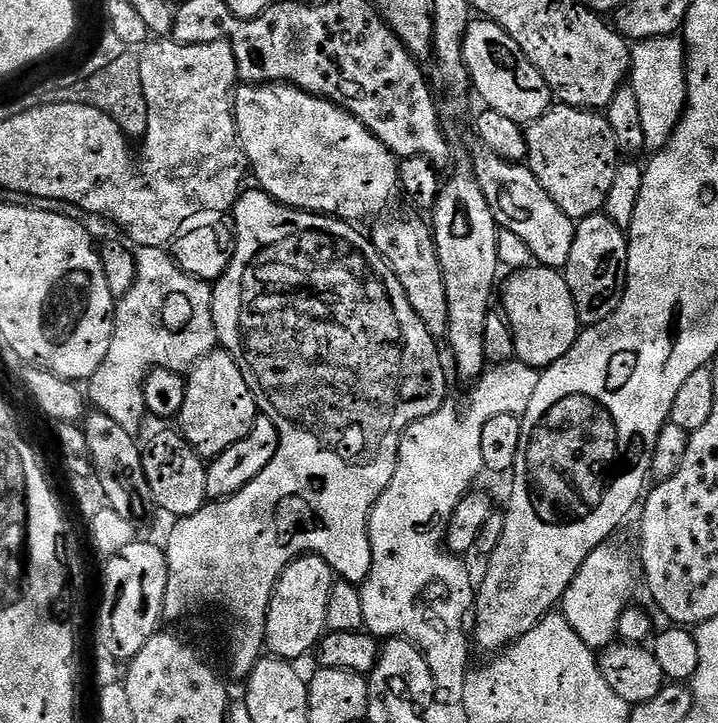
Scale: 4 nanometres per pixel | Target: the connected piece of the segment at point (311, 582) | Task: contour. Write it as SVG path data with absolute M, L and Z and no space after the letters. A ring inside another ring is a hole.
M300 556L278 578L272 601L268 607L264 643L267 651L277 660L300 662L304 655L311 653L320 644L325 635L328 623L326 622L326 606L330 606L330 590L334 583L332 567L320 556Z

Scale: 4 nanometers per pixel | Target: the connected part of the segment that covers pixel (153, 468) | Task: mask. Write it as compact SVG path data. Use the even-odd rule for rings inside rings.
M179 431L158 433L149 442L148 448L146 444L143 454L142 470L146 470L146 482L150 486L152 503L157 509L160 507L162 511L169 512L172 518L179 518L202 510L209 503L206 490L208 464L205 457L199 456Z

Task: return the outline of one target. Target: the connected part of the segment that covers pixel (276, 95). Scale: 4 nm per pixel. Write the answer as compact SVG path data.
M245 83L243 86L237 87L234 93L234 103L236 106L236 129L240 132L240 145L244 147L244 154L247 160L247 163L250 165L250 172L256 175L256 180L261 189L267 192L269 196L272 196L280 204L285 204L287 208L298 208L301 212L318 212L321 216L335 216L338 220L347 220L349 222L360 222L356 220L364 220L367 216L372 216L371 218L379 217L381 214L387 213L389 211L388 203L395 198L396 192L398 196L398 189L401 187L400 183L400 165L398 163L398 158L396 155L390 151L387 146L378 139L370 130L366 130L366 126L362 126L362 122L358 122L356 116L351 116L345 108L340 107L339 104L333 104L332 101L324 99L322 96L314 96L311 92L303 92L301 88L295 88L292 84L250 84Z

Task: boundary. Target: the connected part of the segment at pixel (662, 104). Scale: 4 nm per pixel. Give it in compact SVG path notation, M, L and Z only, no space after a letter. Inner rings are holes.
M679 35L659 36L641 40L631 49L632 67L630 69L630 87L638 94L638 106L642 113L642 130L646 134L645 149L655 154L666 146L672 132L678 126L684 113L684 103L688 101L688 61L684 50L684 41Z

